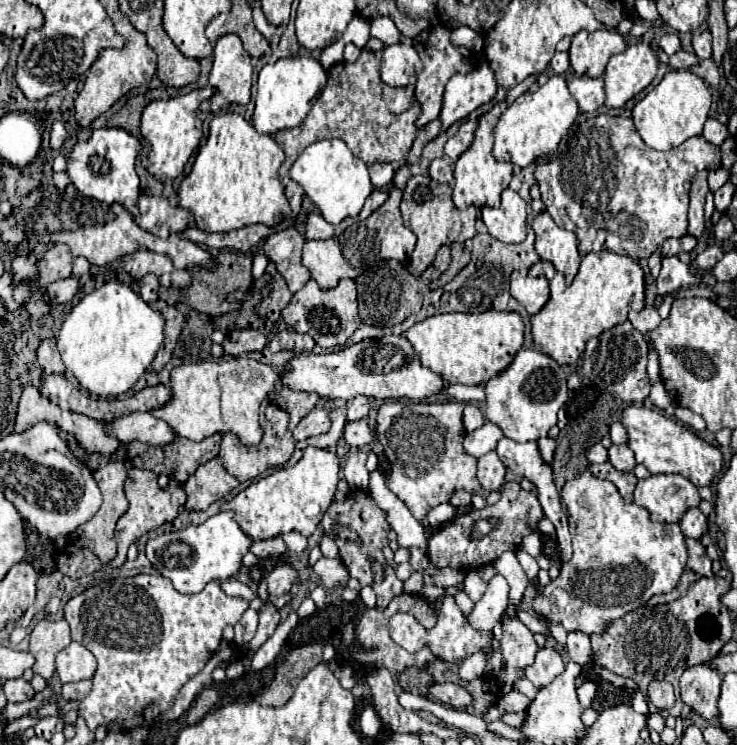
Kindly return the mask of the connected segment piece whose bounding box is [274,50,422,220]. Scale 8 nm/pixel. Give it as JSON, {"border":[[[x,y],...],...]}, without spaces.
{"border":[[[362,50],[360,58],[354,62],[354,64],[346,64],[346,62],[340,62],[336,66],[330,68],[328,72],[328,84],[326,88],[322,90],[322,94],[318,96],[318,100],[314,102],[312,110],[308,112],[306,120],[296,126],[296,128],[288,128],[288,130],[280,130],[274,134],[274,140],[284,148],[286,152],[286,160],[284,164],[280,166],[280,180],[282,184],[286,186],[286,194],[288,194],[288,200],[290,200],[290,214],[286,218],[294,220],[300,212],[300,206],[302,206],[302,198],[304,198],[304,190],[300,184],[296,184],[290,176],[288,176],[288,170],[290,166],[294,164],[294,160],[302,154],[302,150],[306,146],[310,146],[314,140],[322,140],[322,138],[342,138],[346,140],[346,144],[350,146],[350,150],[362,158],[366,164],[374,164],[374,162],[402,162],[404,156],[410,152],[412,148],[412,142],[418,134],[418,128],[416,128],[416,120],[420,116],[420,102],[416,100],[412,88],[390,88],[386,86],[382,80],[380,80],[380,60],[374,56],[374,52],[370,50]]]}

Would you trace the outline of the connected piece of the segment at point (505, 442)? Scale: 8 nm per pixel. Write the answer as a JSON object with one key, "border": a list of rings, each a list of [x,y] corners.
{"border":[[[502,438],[496,446],[496,454],[500,456],[500,460],[506,464],[506,468],[510,468],[512,472],[516,472],[518,476],[522,478],[528,478],[530,482],[536,484],[536,490],[538,490],[538,500],[542,504],[542,510],[544,510],[544,516],[556,526],[556,534],[558,534],[558,544],[560,544],[560,552],[562,552],[562,560],[568,560],[570,558],[570,552],[572,552],[572,544],[570,544],[570,534],[568,534],[568,520],[566,520],[566,514],[562,512],[560,508],[560,496],[558,496],[558,490],[552,482],[552,468],[548,464],[542,462],[542,456],[538,452],[538,446],[536,442],[526,442],[526,444],[520,444],[520,442],[514,442],[510,438]]]}

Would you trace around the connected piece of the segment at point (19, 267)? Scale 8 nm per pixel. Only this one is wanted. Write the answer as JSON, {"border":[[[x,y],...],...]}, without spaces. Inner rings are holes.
{"border":[[[30,254],[30,256],[16,256],[12,268],[14,268],[14,282],[16,284],[22,278],[34,280],[34,276],[36,276],[36,258],[34,258],[34,254]]]}

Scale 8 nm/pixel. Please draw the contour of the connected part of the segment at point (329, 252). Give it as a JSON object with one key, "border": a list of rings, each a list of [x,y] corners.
{"border":[[[392,188],[390,198],[378,212],[374,212],[370,218],[362,222],[362,228],[366,228],[366,236],[362,240],[362,234],[358,226],[348,228],[336,238],[328,240],[306,240],[302,249],[302,264],[310,270],[310,276],[318,282],[322,290],[334,288],[338,280],[342,278],[358,278],[368,266],[380,260],[408,260],[410,252],[414,250],[416,236],[402,224],[400,216],[400,200],[402,200],[402,190]]]}

